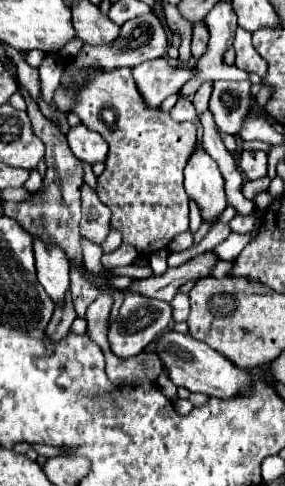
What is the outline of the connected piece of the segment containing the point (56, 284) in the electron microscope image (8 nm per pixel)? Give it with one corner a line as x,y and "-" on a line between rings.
41,239
33,241
33,249
39,283
49,293
55,305
63,305
69,289
69,259
65,257
65,253
61,253
61,249
51,247

